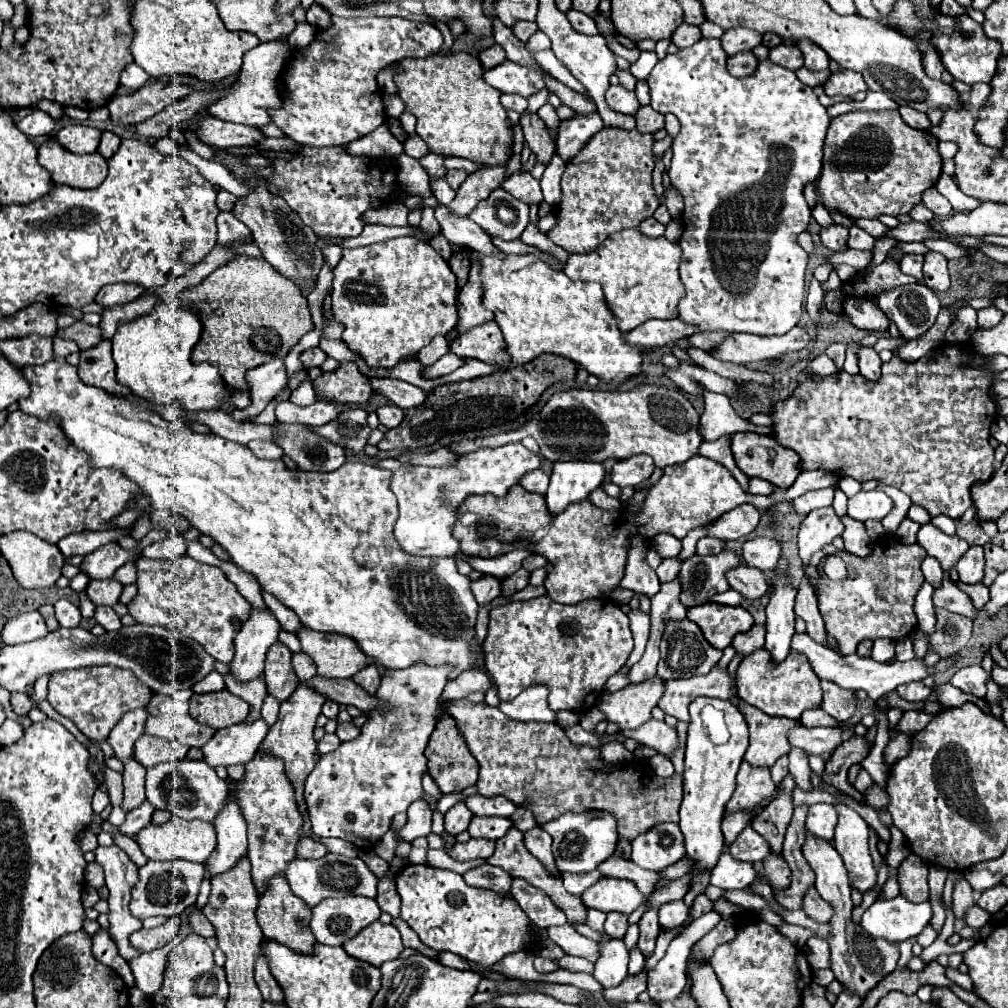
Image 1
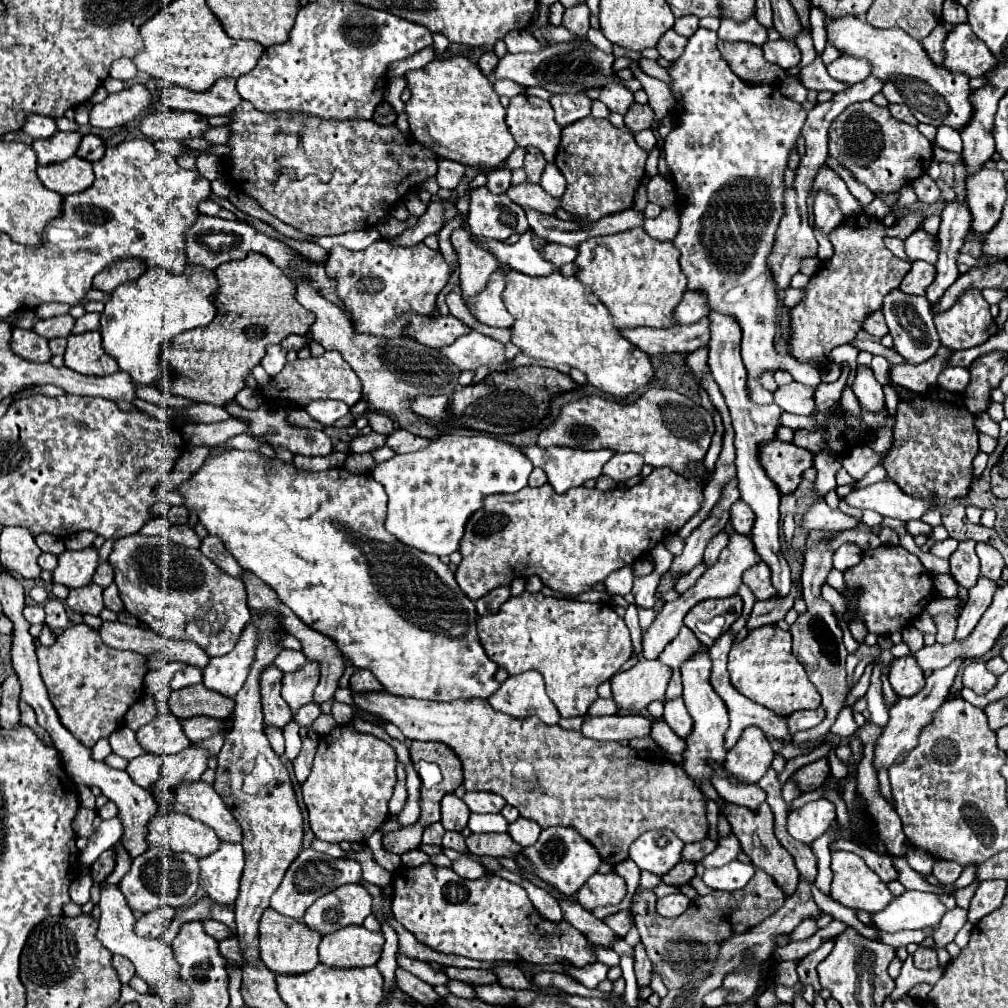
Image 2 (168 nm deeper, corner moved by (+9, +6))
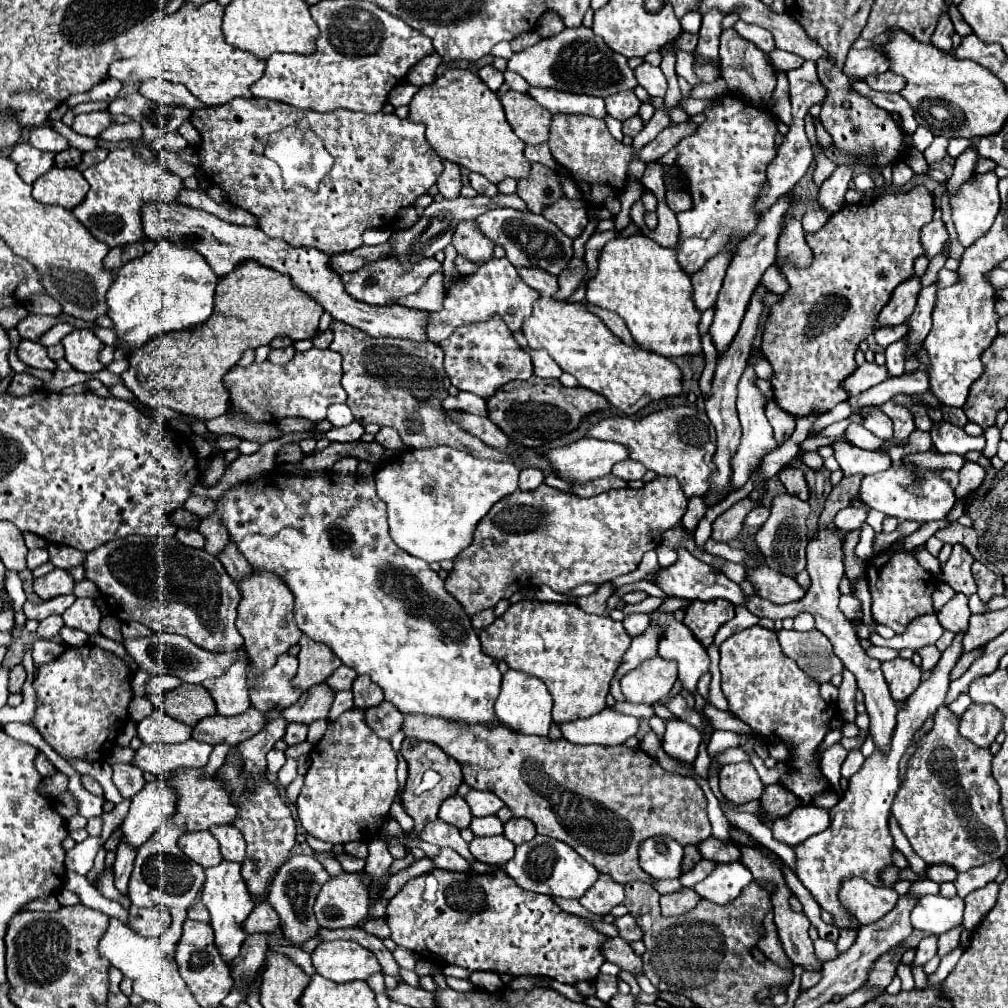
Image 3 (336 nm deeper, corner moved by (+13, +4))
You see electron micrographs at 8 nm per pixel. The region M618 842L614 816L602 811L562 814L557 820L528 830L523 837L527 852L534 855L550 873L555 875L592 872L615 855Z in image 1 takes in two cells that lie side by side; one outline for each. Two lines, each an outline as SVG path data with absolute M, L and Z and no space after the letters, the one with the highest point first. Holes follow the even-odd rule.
M602 811L562 814L557 820L541 825L552 836L551 846L558 874L586 874L615 855L619 837L614 816Z
M537 825L524 833L523 843L527 848L527 852L534 855L550 873L558 874L551 849L553 839L548 832Z

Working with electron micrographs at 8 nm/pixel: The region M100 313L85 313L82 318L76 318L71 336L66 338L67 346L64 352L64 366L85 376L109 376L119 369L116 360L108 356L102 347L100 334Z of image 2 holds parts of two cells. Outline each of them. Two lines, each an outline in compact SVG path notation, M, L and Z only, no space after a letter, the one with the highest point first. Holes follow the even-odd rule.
M85 313L82 318L76 318L72 334L79 335L89 331L100 331L100 313Z
M100 331L71 334L66 338L64 366L85 376L109 376L119 369L116 360L108 356L102 347Z

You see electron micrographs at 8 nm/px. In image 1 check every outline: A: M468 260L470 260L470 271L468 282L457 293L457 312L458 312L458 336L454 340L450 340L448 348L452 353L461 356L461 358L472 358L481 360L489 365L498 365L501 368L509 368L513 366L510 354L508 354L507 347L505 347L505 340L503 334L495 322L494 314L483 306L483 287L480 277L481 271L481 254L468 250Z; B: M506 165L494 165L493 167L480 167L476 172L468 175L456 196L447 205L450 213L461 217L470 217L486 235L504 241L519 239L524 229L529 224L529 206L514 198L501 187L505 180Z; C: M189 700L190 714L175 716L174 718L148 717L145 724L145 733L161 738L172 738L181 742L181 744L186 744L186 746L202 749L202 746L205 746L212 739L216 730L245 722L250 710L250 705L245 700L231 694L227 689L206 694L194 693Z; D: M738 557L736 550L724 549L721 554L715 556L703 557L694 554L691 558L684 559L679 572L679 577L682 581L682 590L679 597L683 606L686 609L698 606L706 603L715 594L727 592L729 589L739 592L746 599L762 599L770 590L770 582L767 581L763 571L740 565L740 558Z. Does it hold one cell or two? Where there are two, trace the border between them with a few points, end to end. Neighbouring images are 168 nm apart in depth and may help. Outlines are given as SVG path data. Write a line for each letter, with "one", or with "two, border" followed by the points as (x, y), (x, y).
A: two, border (494, 321), (486, 321), (459, 333)
B: two, border (500, 187), (496, 187), (482, 199), (473, 208), (469, 216)
C: two, border (189, 715), (199, 722), (210, 725), (215, 730)
D: two, border (739, 565), (732, 568), (725, 576), (731, 588)

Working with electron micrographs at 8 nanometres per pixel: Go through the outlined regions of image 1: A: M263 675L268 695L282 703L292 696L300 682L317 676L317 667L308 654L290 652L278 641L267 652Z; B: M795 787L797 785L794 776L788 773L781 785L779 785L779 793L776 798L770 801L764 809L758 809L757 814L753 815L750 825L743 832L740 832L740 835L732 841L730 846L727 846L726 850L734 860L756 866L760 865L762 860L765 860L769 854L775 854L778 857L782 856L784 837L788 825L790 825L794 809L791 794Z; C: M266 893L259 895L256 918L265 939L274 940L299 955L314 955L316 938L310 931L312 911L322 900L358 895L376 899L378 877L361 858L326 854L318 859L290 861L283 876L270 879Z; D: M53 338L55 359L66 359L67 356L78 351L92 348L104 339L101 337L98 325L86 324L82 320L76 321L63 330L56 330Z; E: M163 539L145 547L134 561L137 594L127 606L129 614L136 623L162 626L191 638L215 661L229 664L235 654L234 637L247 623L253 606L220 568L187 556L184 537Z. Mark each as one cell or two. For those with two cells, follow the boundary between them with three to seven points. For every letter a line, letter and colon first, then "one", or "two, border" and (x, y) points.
A: two, border (292, 652), (290, 663), (295, 675), (301, 681)
B: two, border (750, 824), (766, 842), (771, 853)
C: two, border (285, 875), (284, 877), (289, 889), (310, 909)
D: two, border (54, 338), (61, 336), (71, 339), (79, 350)
E: two, border (141, 555), (165, 559), (185, 555)

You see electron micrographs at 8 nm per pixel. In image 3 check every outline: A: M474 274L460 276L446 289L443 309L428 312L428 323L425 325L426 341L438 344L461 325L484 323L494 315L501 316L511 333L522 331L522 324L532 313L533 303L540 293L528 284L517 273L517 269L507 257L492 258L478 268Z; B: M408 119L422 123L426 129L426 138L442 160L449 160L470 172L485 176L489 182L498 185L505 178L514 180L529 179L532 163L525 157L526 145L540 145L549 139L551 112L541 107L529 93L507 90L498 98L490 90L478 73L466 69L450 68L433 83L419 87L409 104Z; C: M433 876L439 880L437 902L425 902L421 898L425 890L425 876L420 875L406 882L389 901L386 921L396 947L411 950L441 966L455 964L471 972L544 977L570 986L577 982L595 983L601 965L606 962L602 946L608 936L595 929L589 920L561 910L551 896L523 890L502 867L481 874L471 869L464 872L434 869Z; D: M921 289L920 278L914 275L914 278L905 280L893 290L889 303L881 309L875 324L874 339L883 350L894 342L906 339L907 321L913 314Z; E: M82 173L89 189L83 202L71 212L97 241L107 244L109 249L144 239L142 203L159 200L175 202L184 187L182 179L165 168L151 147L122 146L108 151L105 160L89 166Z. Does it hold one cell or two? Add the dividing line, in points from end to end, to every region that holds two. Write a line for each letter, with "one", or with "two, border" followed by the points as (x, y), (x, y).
A: one
B: two, border (500, 98), (506, 121), (512, 131), (525, 145)
C: one
D: two, border (906, 323), (884, 326), (875, 330)
E: one

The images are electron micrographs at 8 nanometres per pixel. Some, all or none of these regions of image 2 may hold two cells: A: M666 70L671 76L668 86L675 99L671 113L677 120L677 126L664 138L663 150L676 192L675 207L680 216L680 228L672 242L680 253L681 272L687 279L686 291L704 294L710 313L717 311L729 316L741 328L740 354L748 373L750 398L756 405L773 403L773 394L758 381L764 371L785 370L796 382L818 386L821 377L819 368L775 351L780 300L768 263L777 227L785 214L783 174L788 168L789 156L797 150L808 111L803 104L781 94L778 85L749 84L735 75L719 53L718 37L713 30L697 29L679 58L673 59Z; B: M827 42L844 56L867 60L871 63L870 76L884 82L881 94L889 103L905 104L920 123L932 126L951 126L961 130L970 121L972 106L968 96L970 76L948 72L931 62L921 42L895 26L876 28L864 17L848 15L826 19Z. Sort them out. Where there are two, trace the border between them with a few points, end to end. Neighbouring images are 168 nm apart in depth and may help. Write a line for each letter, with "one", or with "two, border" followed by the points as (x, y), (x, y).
A: one
B: one

